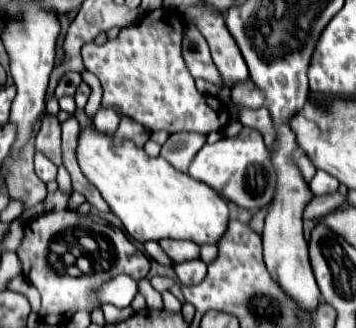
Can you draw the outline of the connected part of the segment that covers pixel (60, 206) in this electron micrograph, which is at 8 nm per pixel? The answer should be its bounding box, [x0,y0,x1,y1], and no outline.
[44,189,70,211]

